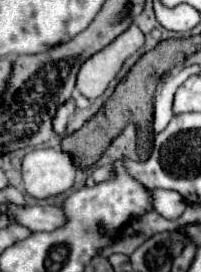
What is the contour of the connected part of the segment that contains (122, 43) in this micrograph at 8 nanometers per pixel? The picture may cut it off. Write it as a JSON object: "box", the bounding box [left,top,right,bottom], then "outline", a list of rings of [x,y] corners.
{"box":[77,25,145,99],"outline":[[[131,25],[127,31],[123,31],[109,47],[101,49],[97,55],[91,55],[77,73],[77,91],[85,95],[87,99],[97,99],[111,79],[119,73],[123,61],[131,57],[141,45],[145,43],[145,37],[137,25]]]}

